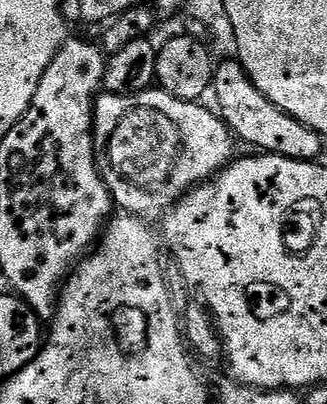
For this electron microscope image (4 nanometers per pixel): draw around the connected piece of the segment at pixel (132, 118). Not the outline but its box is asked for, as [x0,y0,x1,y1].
[93,89,237,217]

